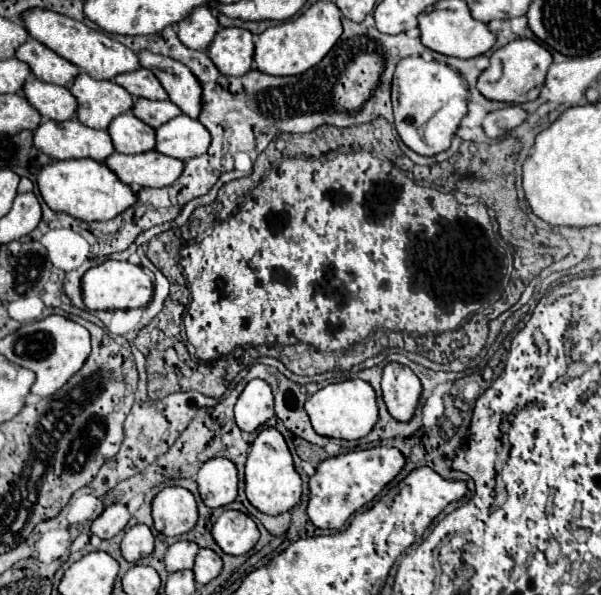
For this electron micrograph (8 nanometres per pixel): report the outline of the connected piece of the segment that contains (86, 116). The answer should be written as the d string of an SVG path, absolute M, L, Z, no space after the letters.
M80 72L72 86L72 96L78 102L76 118L90 128L106 130L112 118L132 110L132 96L114 80L94 80Z

